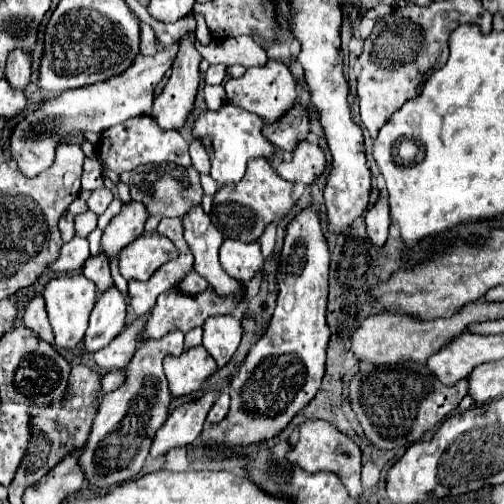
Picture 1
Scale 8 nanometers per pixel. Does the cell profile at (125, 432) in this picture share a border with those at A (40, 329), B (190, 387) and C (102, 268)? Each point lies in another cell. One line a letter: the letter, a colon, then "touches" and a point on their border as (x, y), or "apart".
A: apart
B: touches (165, 373)
C: apart

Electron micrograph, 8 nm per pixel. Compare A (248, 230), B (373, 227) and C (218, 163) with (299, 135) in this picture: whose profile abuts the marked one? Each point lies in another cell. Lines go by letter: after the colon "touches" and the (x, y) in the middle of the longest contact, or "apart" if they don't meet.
A: apart
B: apart
C: touches (269, 140)

